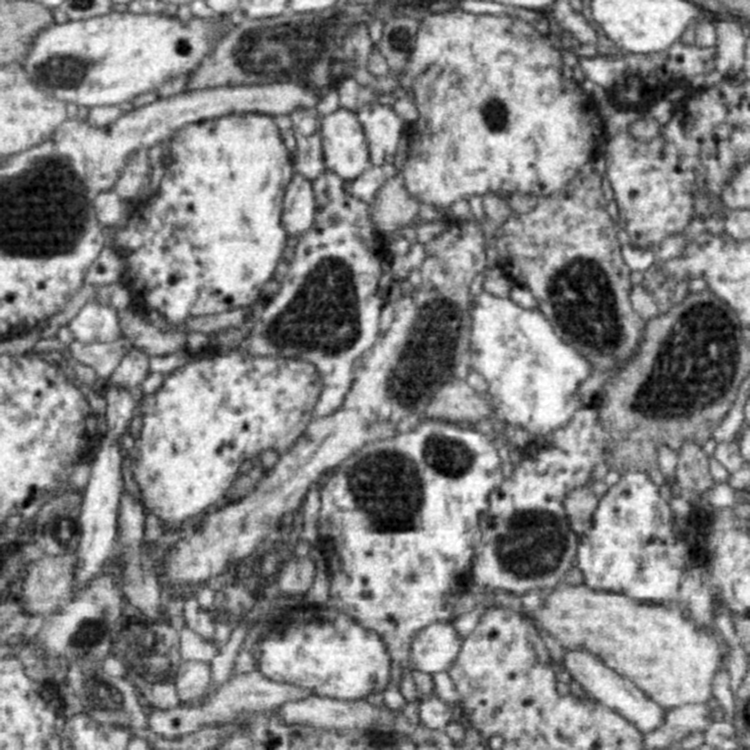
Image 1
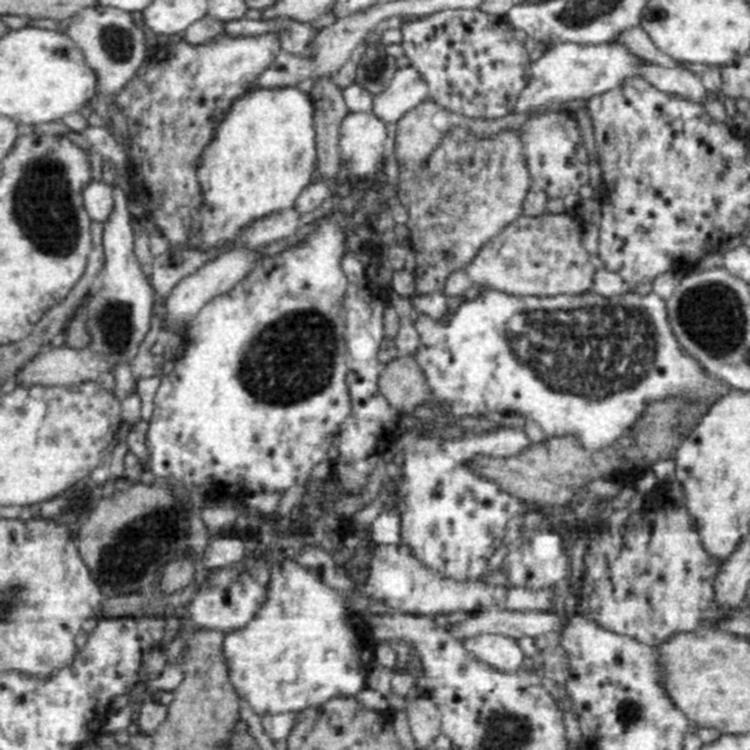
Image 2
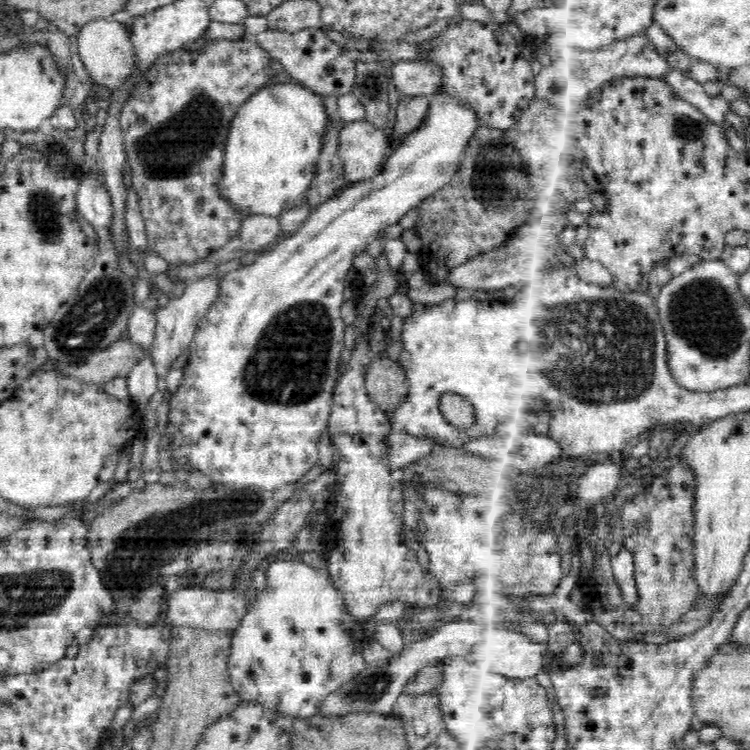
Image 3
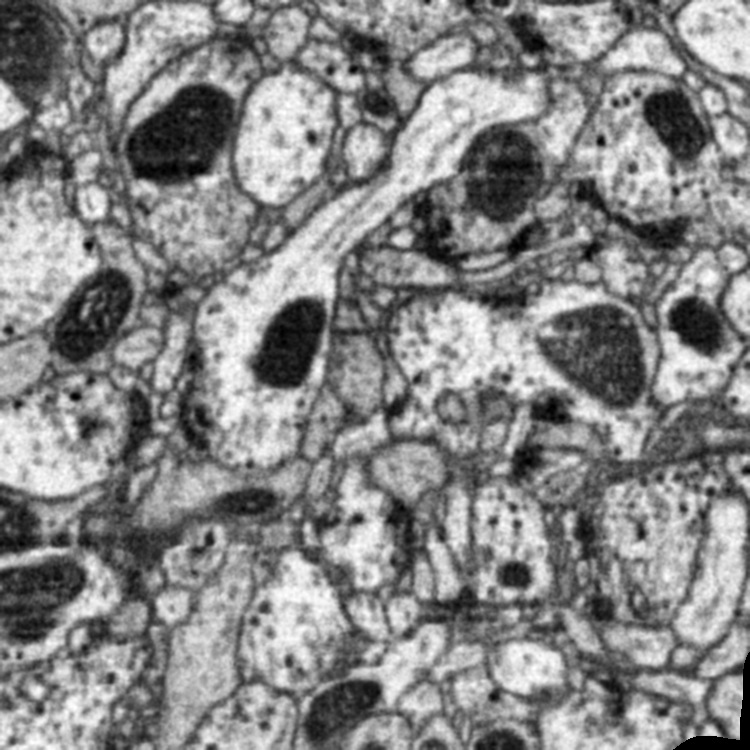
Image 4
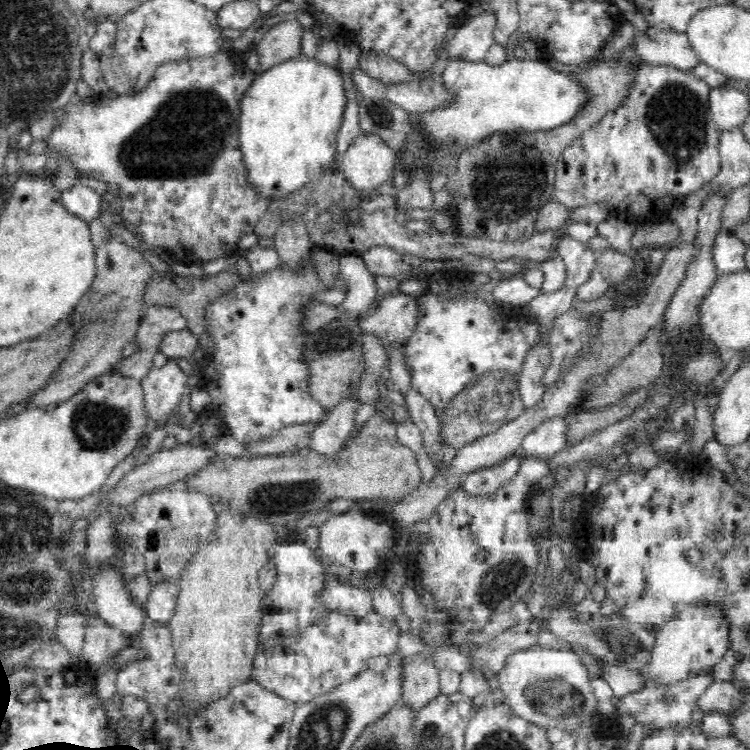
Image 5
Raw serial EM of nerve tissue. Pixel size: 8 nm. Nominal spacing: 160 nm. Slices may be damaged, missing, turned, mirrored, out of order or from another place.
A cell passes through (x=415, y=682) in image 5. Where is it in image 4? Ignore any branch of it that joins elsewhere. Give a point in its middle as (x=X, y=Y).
(x=425, y=701)

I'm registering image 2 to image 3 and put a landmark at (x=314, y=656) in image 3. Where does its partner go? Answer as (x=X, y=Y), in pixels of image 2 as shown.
(x=314, y=652)

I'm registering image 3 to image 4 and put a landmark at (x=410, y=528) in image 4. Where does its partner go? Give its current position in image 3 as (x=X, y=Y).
(x=410, y=532)

